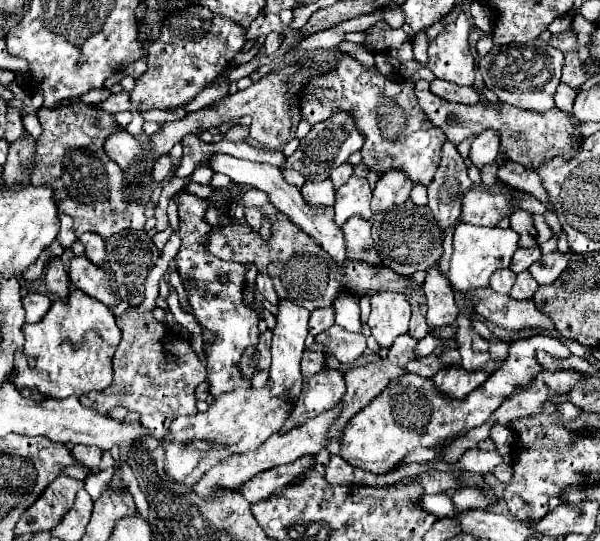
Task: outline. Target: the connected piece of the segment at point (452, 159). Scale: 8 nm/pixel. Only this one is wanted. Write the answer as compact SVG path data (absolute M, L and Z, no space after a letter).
M454 144L442 146L442 160L438 170L428 184L428 206L440 224L440 228L456 226L460 218L460 206L464 194L470 190L472 182L468 170Z

